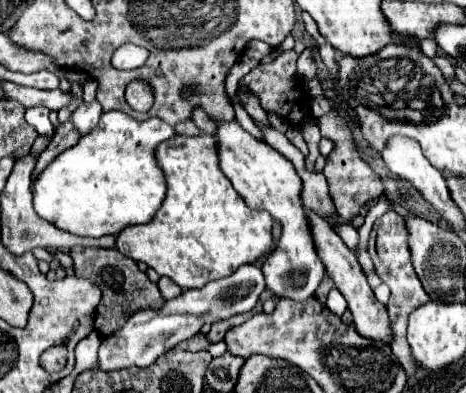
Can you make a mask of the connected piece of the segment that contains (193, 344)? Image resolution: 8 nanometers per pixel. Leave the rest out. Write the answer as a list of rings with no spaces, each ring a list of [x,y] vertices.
[[[200,332],[189,340],[176,345],[172,350],[181,348],[183,350],[190,350],[191,352],[198,352],[206,350],[209,345],[210,343],[206,340],[206,335]]]

